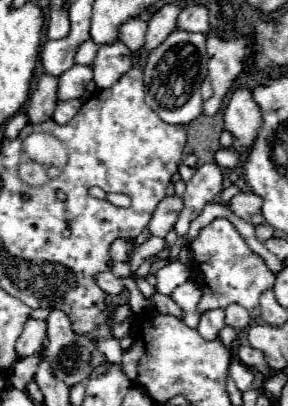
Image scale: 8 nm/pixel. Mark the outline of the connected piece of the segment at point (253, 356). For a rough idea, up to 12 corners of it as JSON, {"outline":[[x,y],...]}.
{"outline":[[240,346],[240,360],[248,366],[258,366],[264,374],[270,372],[262,352]]}

